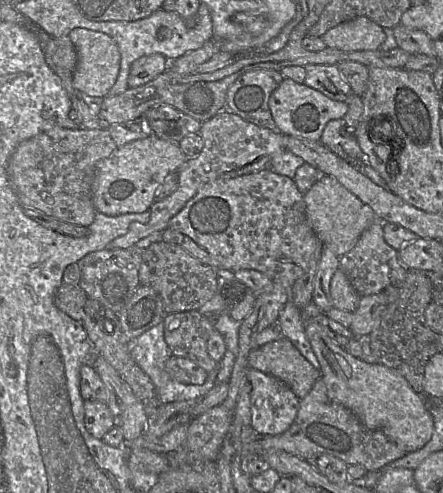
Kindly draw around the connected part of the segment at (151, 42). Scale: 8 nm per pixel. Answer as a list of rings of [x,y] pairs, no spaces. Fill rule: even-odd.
[[[149,19],[129,23],[123,28],[110,29],[110,38],[113,39],[120,55],[118,73],[120,69],[127,70],[130,64],[140,58],[148,57],[149,67],[165,67],[163,50],[159,50],[163,39],[159,39],[158,27]]]

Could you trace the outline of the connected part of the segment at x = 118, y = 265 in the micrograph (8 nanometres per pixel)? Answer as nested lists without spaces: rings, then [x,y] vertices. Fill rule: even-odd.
[[[104,249],[90,253],[75,263],[68,265],[63,273],[63,284],[78,285],[91,300],[95,300],[105,310],[104,319],[113,322],[113,329],[107,341],[115,347],[115,367],[123,380],[140,397],[140,385],[134,380],[139,368],[127,353],[127,344],[161,323],[164,312],[155,291],[139,285],[139,262],[133,249]]]

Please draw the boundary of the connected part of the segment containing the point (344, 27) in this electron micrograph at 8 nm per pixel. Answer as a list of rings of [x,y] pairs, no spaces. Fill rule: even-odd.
[[[366,16],[340,22],[320,37],[327,47],[343,51],[376,50],[387,40],[384,29]]]

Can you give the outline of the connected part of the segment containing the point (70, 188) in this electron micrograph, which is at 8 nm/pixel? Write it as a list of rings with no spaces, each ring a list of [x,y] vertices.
[[[73,94],[69,118],[77,124],[77,128],[56,125],[22,141],[11,153],[7,175],[24,210],[38,210],[49,217],[75,225],[87,225],[95,220],[94,208],[81,203],[81,193],[85,193],[85,178],[92,177],[98,163],[116,148],[114,141],[109,138],[109,131],[99,129],[108,124],[101,123],[97,115],[90,113],[88,104],[99,105],[101,102],[101,97]]]

